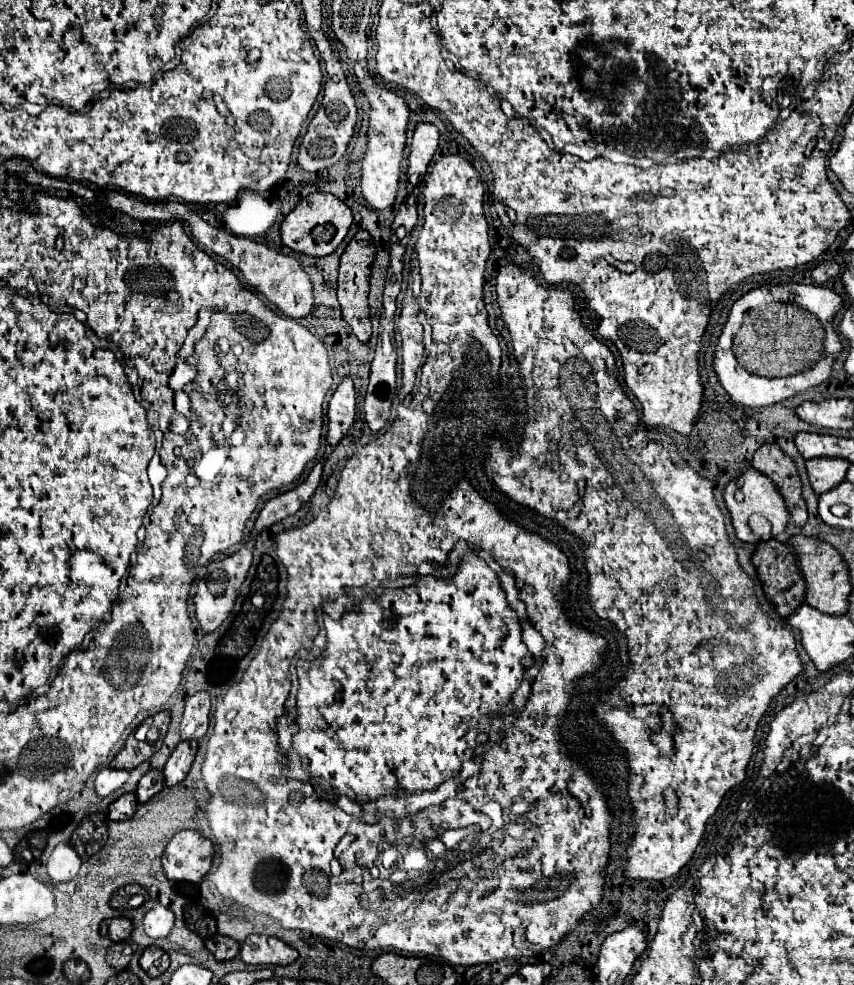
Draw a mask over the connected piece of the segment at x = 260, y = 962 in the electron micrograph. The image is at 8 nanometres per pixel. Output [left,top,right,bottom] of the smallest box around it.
[241,934,297,966]

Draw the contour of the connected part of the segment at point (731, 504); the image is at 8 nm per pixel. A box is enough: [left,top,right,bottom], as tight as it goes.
[725,468,789,544]

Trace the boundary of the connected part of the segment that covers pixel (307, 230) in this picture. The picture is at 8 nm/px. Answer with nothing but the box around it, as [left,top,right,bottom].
[281,192,353,256]

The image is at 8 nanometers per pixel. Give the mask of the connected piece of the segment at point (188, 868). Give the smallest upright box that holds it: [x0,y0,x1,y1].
[163,830,213,882]

